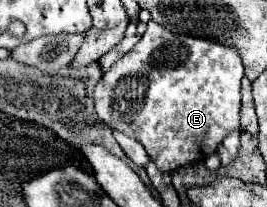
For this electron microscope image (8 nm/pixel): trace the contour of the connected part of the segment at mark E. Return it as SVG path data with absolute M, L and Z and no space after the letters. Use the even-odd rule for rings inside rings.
M147 22L141 40L97 82L93 98L99 118L111 128L119 130L143 144L155 166L167 174L193 162L203 162L217 146L231 134L241 132L239 84L243 78L243 64L237 46L173 34L157 22Z

